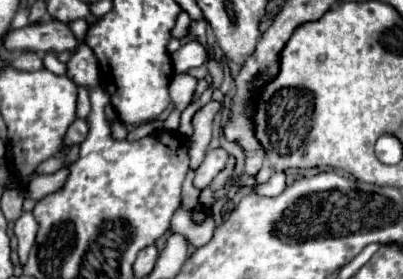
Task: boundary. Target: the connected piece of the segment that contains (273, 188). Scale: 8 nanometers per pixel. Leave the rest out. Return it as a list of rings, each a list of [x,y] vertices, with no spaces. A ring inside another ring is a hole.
[[[274,172],[266,184],[258,184],[256,192],[258,192],[260,196],[274,198],[274,196],[282,194],[284,188],[286,188],[286,174],[284,174],[284,172]]]

